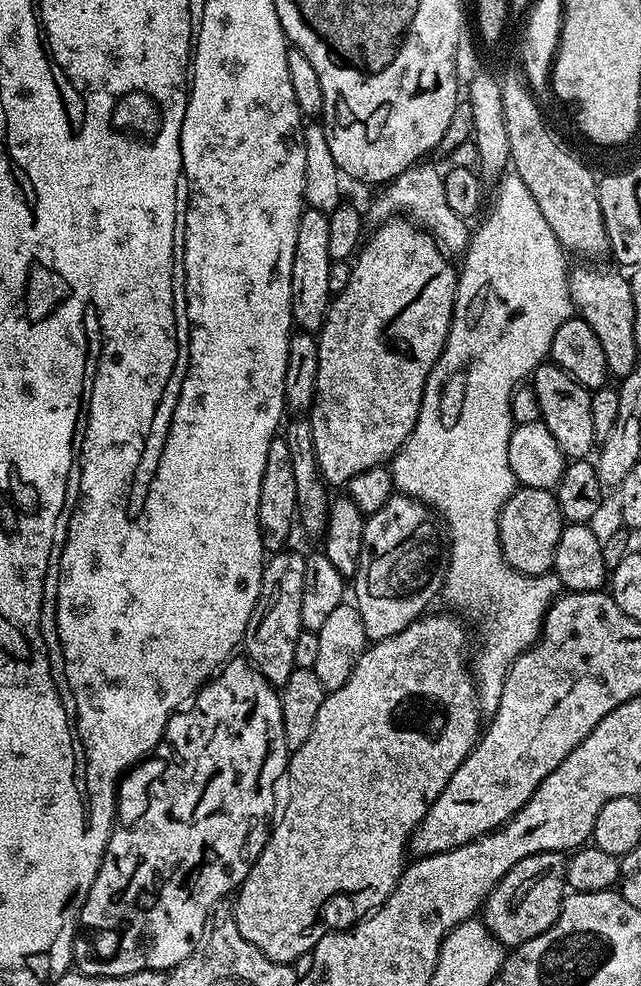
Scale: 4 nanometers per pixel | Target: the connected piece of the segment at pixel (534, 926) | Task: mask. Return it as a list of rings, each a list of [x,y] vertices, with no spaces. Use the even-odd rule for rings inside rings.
[[[539,852],[530,854],[517,862],[496,885],[495,892],[488,895],[482,905],[482,919],[488,932],[496,938],[505,949],[511,950],[520,944],[538,938],[558,918],[560,908],[566,895],[565,853]]]

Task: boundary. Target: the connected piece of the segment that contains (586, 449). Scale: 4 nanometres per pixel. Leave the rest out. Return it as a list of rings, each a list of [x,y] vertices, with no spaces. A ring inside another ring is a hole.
[[[551,362],[539,364],[530,377],[530,383],[534,394],[538,394],[540,418],[546,430],[554,434],[554,442],[558,442],[565,457],[572,460],[591,457],[598,444],[594,434],[594,418],[590,415],[592,392],[580,385],[573,376],[566,374],[566,370]]]

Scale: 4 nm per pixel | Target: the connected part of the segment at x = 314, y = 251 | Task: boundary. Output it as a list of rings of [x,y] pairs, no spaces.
[[[305,207],[300,214],[300,229],[294,246],[294,266],[292,267],[292,318],[295,327],[301,332],[319,333],[324,325],[324,319],[328,313],[330,303],[330,266],[332,259],[329,254],[329,213],[319,212],[316,208]]]

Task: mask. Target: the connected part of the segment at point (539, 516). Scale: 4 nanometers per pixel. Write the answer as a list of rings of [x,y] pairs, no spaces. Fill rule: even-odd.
[[[517,487],[502,506],[498,522],[498,538],[508,565],[527,576],[549,575],[553,571],[554,554],[558,550],[558,538],[562,538],[565,523],[555,491]]]

